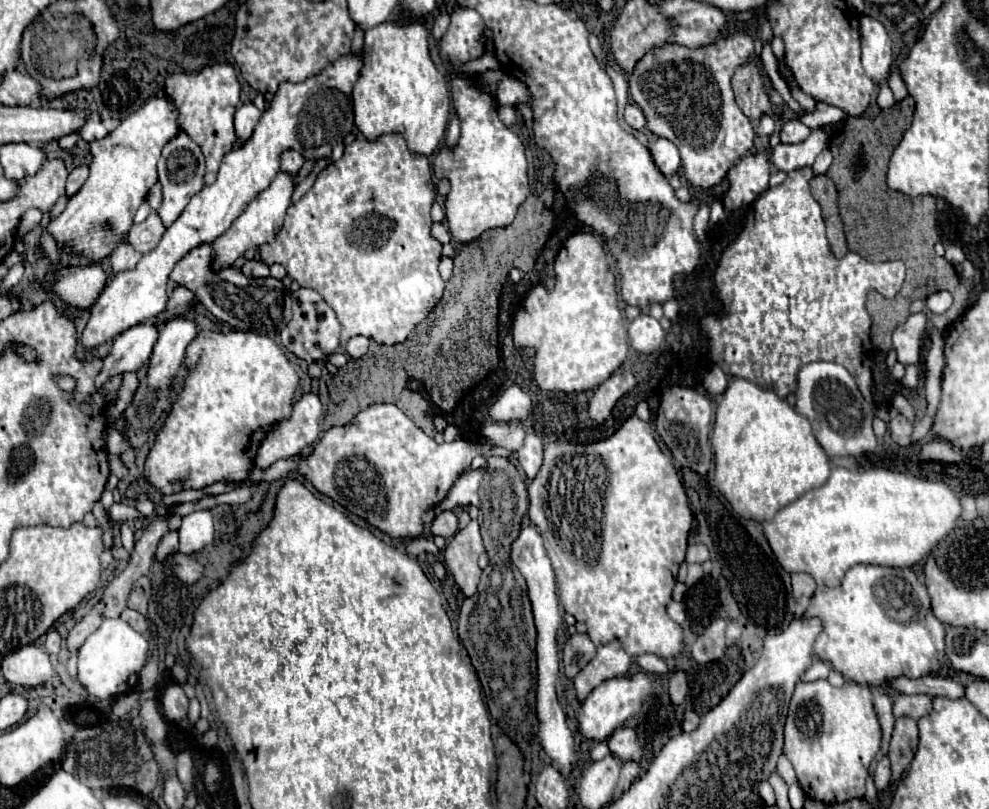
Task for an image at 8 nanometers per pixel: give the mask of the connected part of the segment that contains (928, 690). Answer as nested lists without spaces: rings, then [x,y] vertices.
[[[902,676],[898,680],[892,680],[890,688],[902,694],[926,694],[930,698],[936,698],[936,696],[946,696],[952,700],[964,698],[964,686],[948,676],[926,676],[918,680],[910,680]]]

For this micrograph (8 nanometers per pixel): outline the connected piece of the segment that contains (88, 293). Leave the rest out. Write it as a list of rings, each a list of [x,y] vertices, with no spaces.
[[[88,266],[88,268],[64,268],[62,274],[54,284],[48,284],[48,288],[54,288],[66,304],[78,306],[78,308],[90,308],[98,294],[102,292],[106,282],[106,274],[100,266]]]

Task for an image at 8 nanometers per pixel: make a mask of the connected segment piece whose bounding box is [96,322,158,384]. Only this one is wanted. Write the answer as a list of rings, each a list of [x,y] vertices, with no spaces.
[[[154,322],[136,324],[114,338],[110,354],[104,358],[102,372],[98,374],[96,384],[104,384],[110,376],[120,372],[138,370],[152,354],[152,348],[158,340],[158,326]]]

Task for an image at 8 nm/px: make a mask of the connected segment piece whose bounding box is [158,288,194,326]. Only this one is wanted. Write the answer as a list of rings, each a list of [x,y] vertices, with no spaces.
[[[176,288],[168,300],[168,308],[166,312],[160,316],[158,320],[158,326],[162,326],[168,318],[174,318],[176,314],[182,314],[182,312],[188,312],[194,304],[194,294],[186,288]]]

